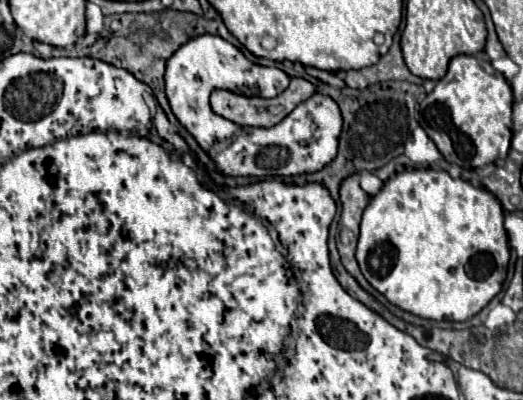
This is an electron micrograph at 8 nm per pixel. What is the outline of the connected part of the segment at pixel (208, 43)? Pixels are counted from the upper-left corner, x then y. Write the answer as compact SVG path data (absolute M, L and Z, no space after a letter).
M200 34L182 44L166 62L164 84L164 92L174 116L196 138L200 148L210 154L216 170L224 176L312 174L336 158L342 114L338 104L320 92L314 92L308 100L300 102L282 122L272 128L238 126L212 112L208 98L214 88L224 88L244 96L274 98L290 84L290 76L286 72L272 66L252 64L238 46L220 36Z

